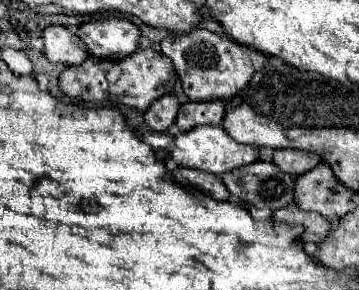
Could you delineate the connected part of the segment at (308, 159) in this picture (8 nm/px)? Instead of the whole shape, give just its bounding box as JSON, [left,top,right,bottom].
[274,149,322,177]

